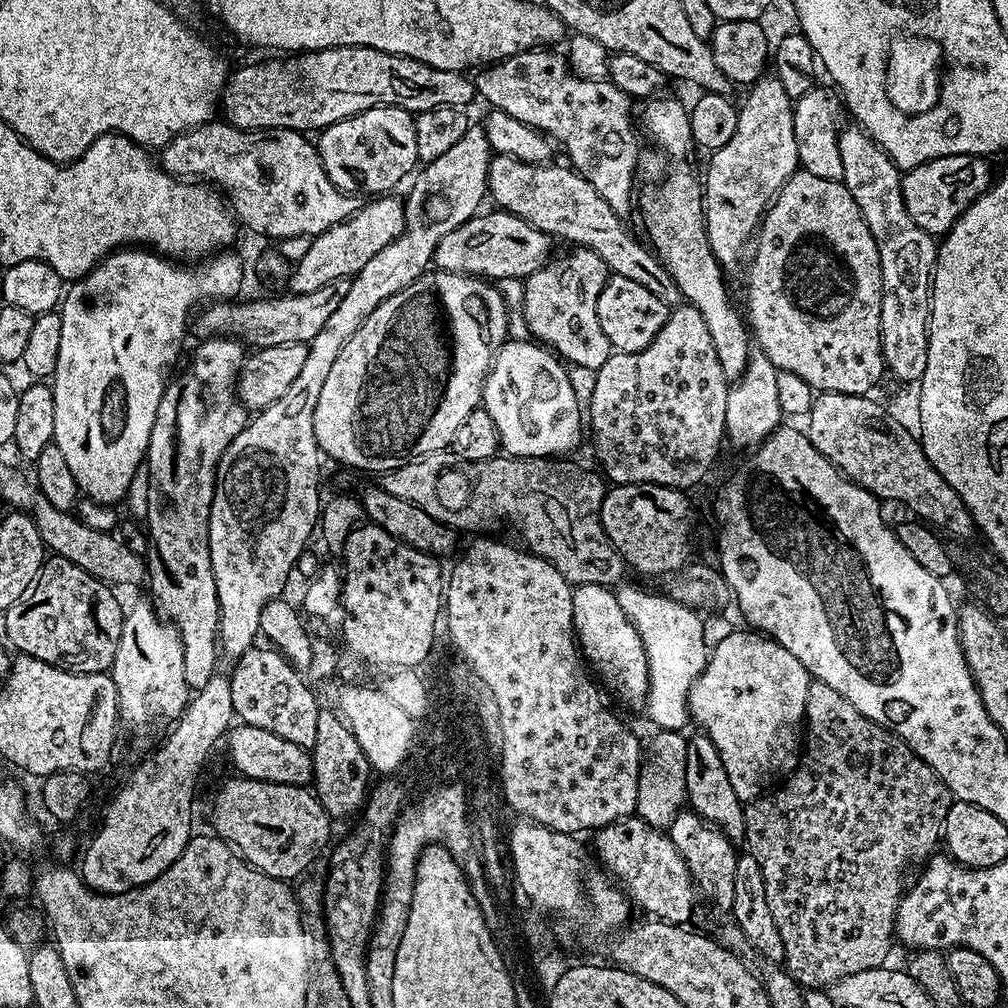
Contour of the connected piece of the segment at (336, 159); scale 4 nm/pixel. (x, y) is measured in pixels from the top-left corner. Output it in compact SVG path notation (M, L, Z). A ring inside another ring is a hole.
M371 108L357 116L334 122L319 136L320 161L330 182L349 194L379 198L391 193L395 189L392 187L418 164L416 117L404 108Z

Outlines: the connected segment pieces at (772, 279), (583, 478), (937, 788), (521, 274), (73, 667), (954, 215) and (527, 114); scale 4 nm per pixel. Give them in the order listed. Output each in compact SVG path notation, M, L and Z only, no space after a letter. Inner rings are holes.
M797 170L793 176L780 187L772 205L764 213L763 220L754 237L754 251L751 253L752 265L748 268L748 312L746 323L751 335L758 343L759 351L774 362L776 369L790 374L798 374L798 378L806 378L806 382L817 393L837 392L838 394L869 395L872 387L886 376L884 355L882 354L882 338L880 337L880 319L882 318L882 270L878 258L878 246L870 234L870 226L866 226L866 218L862 218L862 210L858 210L858 202L850 194L850 190L841 181L830 178L818 178L815 174Z
M451 451L431 452L425 456L419 456L416 460L411 460L409 464L403 464L401 468L395 468L392 472L383 473L382 487L396 498L404 499L408 503L412 503L426 512L430 518L440 521L453 530L461 530L460 528L488 528L495 520L508 519L514 527L520 531L523 547L527 551L534 553L535 556L541 556L546 562L550 562L558 570L558 574L562 574L562 578L566 578L566 582L570 585L589 584L590 586L616 586L621 583L620 580L626 573L626 565L620 553L617 552L613 544L608 541L608 535L604 532L604 527L600 521L600 511L602 510L602 502L606 491L606 480L599 471L591 472L588 468L583 468L580 464L568 460L572 458L549 458L546 456L510 456L507 454L497 454L491 460L479 460L478 462L470 462L462 460L452 455Z
M812 680L808 686L806 694L806 710L804 711L804 719L806 721L806 739L802 744L802 755L800 763L792 771L791 776L787 777L775 790L769 791L767 794L758 797L756 800L747 801L744 805L744 838L743 843L748 844L746 848L747 855L758 858L758 866L762 866L762 878L766 882L766 902L770 902L770 914L774 914L774 923L778 925L778 934L782 934L782 946L784 947L783 967L796 979L796 983L805 989L822 988L827 989L834 982L838 982L842 978L846 978L850 974L862 974L862 970L874 970L875 968L885 967L889 963L888 951L892 948L892 931L898 928L898 913L900 910L900 902L905 895L903 872L911 866L915 860L927 861L932 851L935 850L936 844L941 843L942 833L944 830L944 819L950 810L950 806L954 802L952 791L942 782L942 778L937 772L930 767L928 763L920 756L914 754L914 750L899 736L889 732L883 728L881 724L874 723L870 718L866 718L858 710L854 710L854 706L850 706L850 702L846 702L846 698L842 698L842 694L838 694L838 690L833 690L830 686L826 686L826 682L821 680Z
M503 210L491 211L473 216L462 226L450 230L450 234L438 242L434 264L439 271L487 278L492 282L520 282L548 263L553 255L553 241L548 235L514 214Z
M49 555L27 595L14 602L3 613L4 632L8 635L9 642L17 648L17 653L33 656L55 668L81 674L108 672L114 662L114 654L118 654L118 642L122 638L126 615L125 609L120 609L120 604L112 592L115 591L109 585L82 570L82 566L74 566L74 562L61 556Z
M943 156L934 158L901 175L902 198L910 218L934 238L943 237L958 222L961 214L994 183L994 168L982 156Z
M556 50L519 52L505 60L497 60L491 66L481 67L475 73L474 83L479 99L489 100L495 111L510 114L510 118L518 118L518 122L526 122L526 126L543 132L559 147L561 144L568 155L567 163L579 176L586 178L586 182L590 182L590 186L594 186L602 198L606 198L610 210L617 212L621 218L627 217L631 208L633 211L634 181L642 159L642 136L637 121L636 124L632 121L633 97L618 90L618 86L614 86L607 78L583 80L581 76L576 76L569 68L567 59L561 53L559 56Z

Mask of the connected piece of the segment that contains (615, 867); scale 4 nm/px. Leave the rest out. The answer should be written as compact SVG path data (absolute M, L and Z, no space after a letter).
M633 814L627 820L607 824L595 836L594 852L599 863L611 873L615 883L635 907L637 904L642 911L652 915L649 917L660 922L681 926L689 923L698 901L698 889L682 854L678 854L667 834Z

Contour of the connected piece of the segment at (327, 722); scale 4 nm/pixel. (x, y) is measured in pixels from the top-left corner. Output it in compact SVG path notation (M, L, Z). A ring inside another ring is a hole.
M318 711L318 734L310 753L314 795L319 798L320 805L328 812L329 817L352 815L355 817L363 809L370 791L370 783L368 784L370 767L366 754L358 744L358 738L335 711Z

